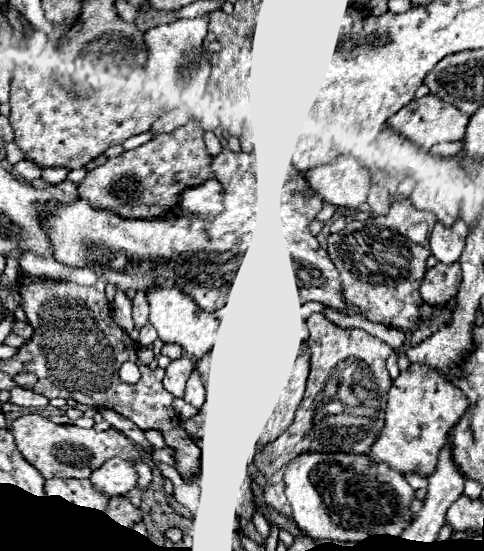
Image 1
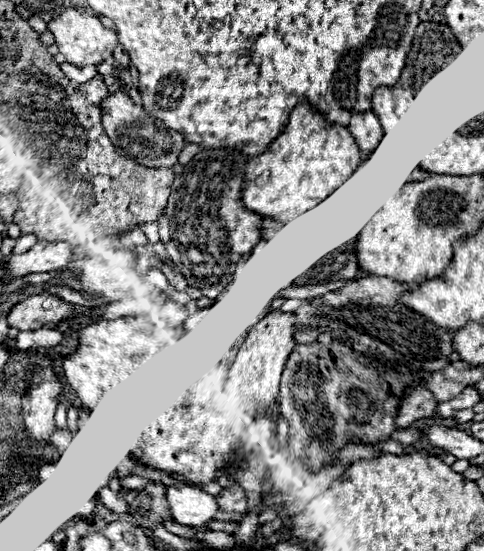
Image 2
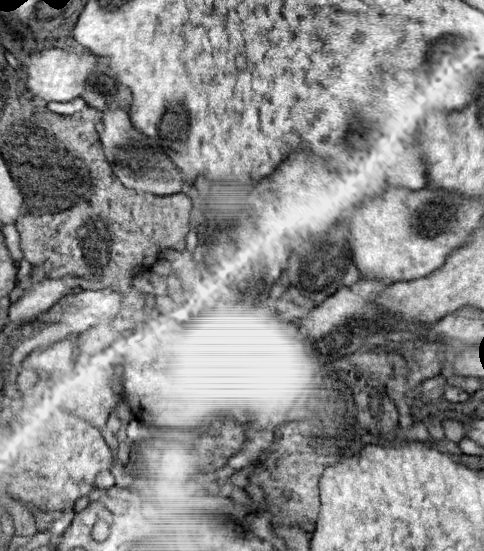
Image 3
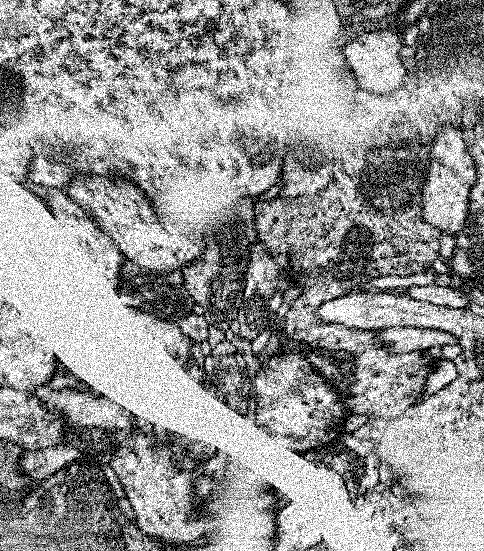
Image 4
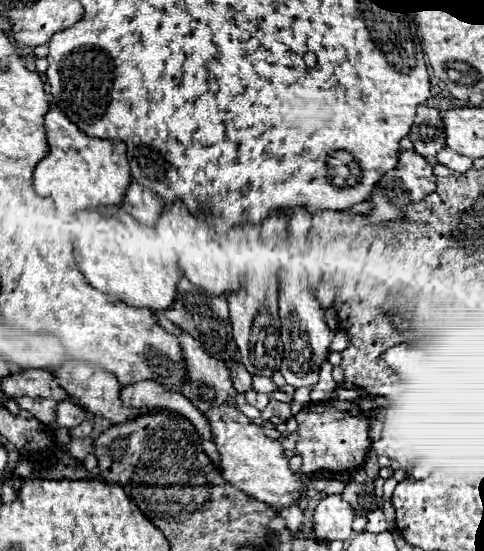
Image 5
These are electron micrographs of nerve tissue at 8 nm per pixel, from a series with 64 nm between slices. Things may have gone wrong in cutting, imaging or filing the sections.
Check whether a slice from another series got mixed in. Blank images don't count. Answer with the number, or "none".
1

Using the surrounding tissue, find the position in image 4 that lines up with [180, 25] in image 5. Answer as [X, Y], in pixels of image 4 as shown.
[77, 39]

